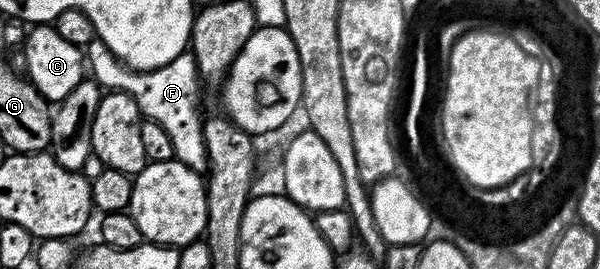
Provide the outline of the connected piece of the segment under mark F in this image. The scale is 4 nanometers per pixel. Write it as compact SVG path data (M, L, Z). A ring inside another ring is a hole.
M95 37L84 48L84 62L89 78L97 83L99 88L107 92L123 91L125 95L131 95L143 116L161 125L164 133L172 137L174 158L188 165L193 171L202 173L207 170L206 142L202 136L203 120L198 119L200 76L193 54L180 54L168 61L168 65L157 67L155 71L132 71L106 48L102 39Z

